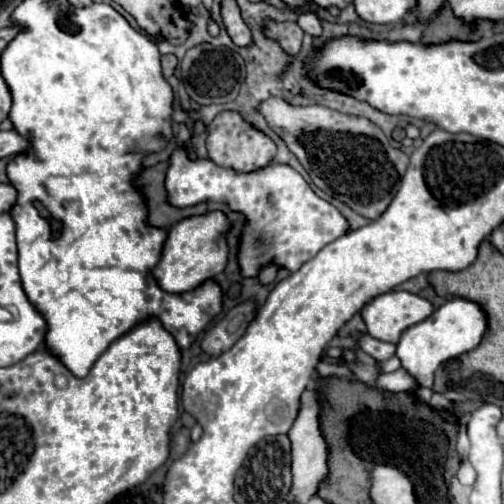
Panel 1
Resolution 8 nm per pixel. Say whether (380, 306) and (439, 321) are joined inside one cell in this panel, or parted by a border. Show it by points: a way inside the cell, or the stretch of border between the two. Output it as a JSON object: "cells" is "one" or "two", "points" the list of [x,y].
{"cells":"two","points":[[396,346],[405,329],[430,317],[430,314],[433,314],[434,308]]}

